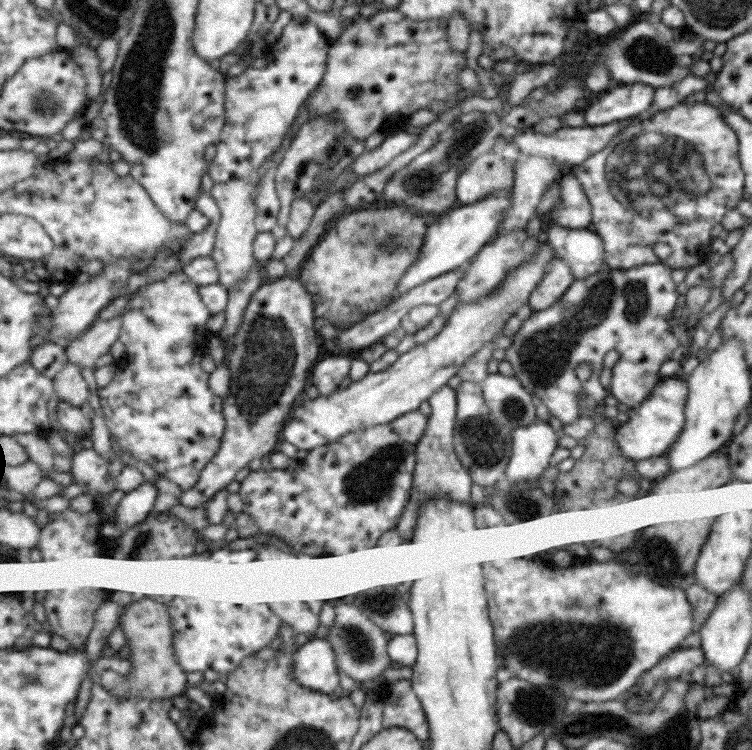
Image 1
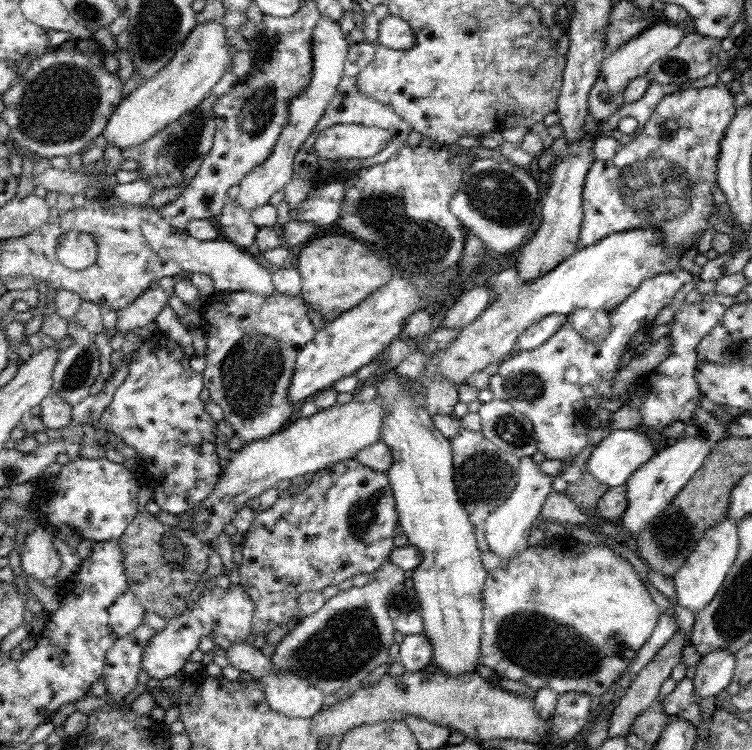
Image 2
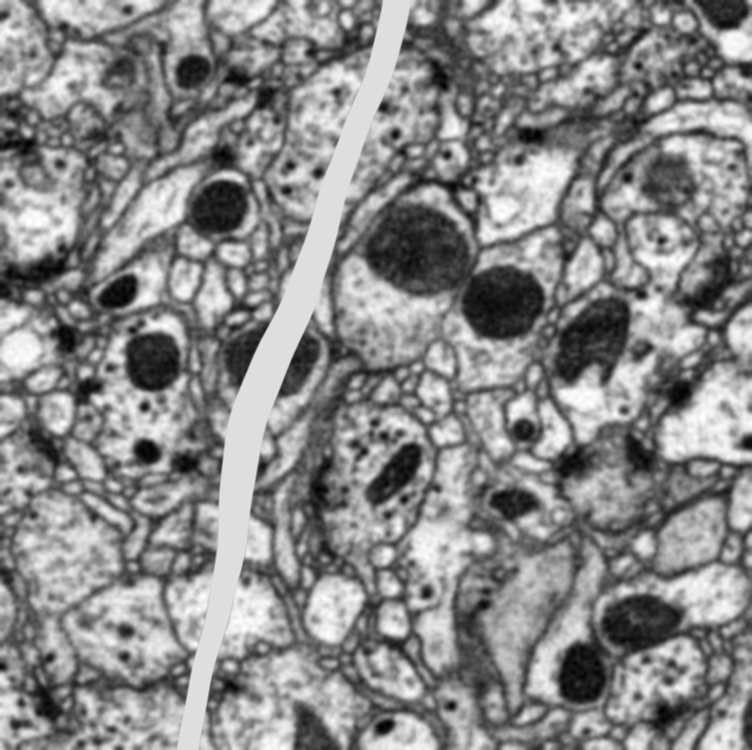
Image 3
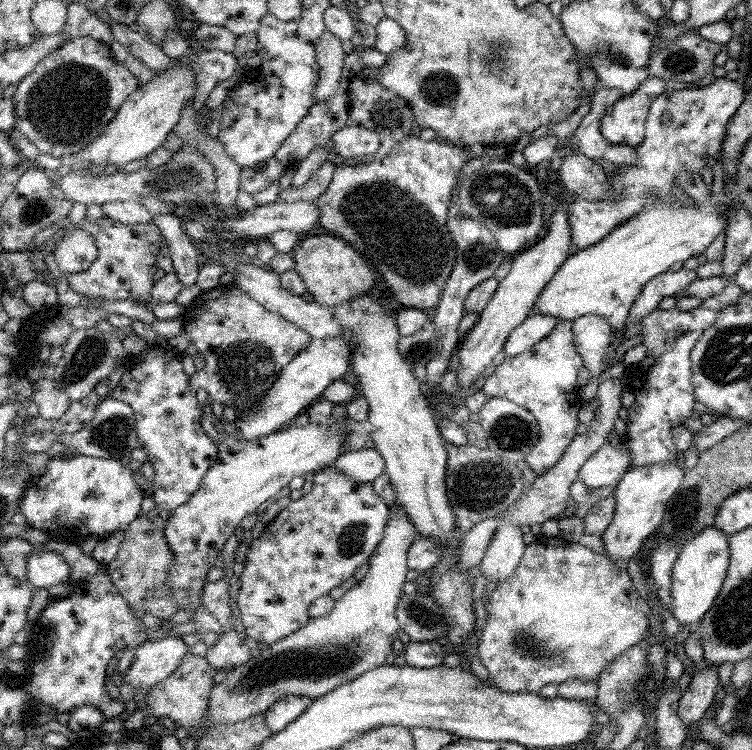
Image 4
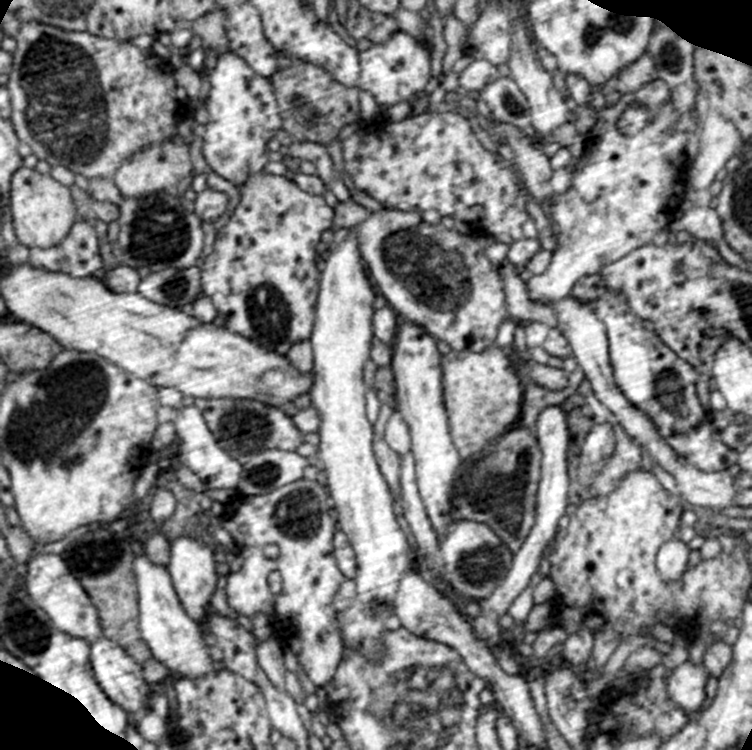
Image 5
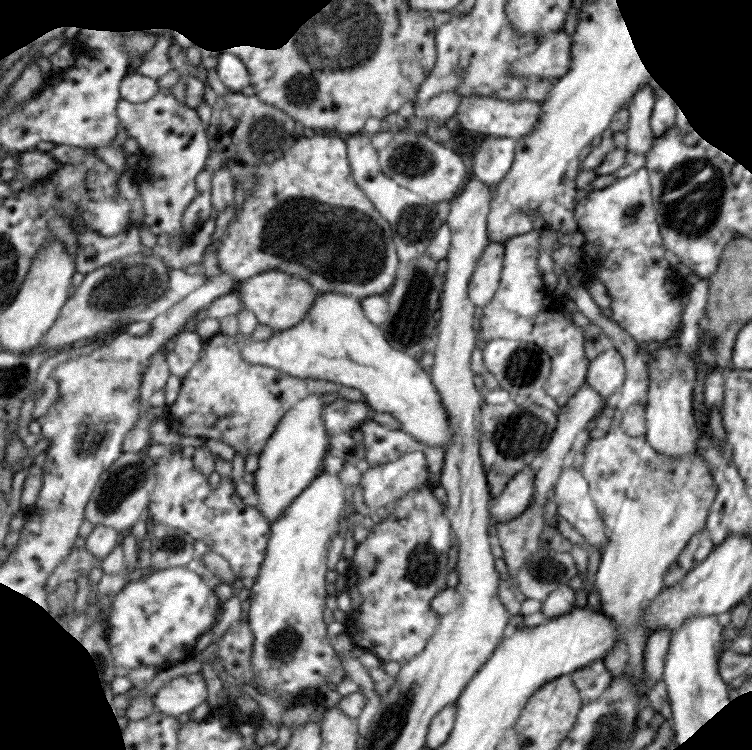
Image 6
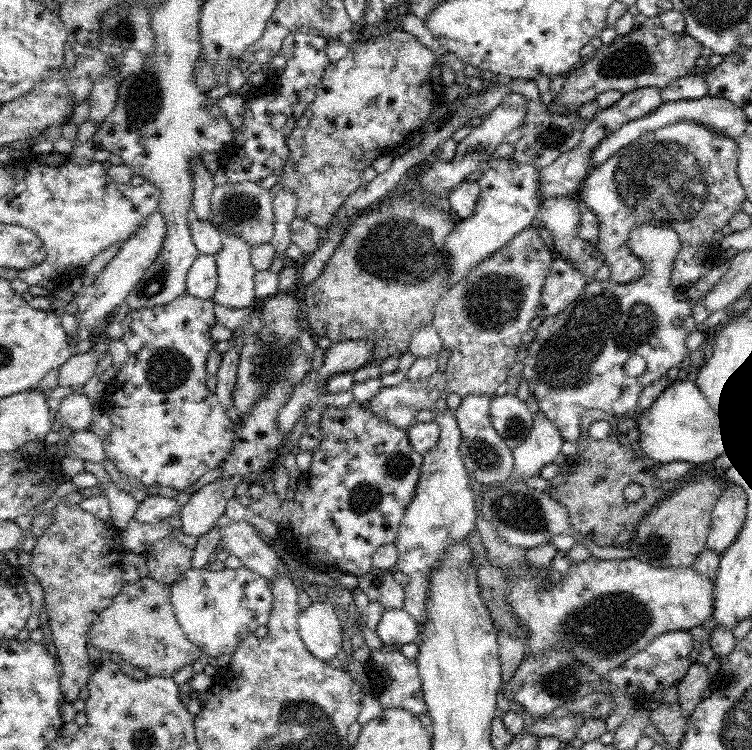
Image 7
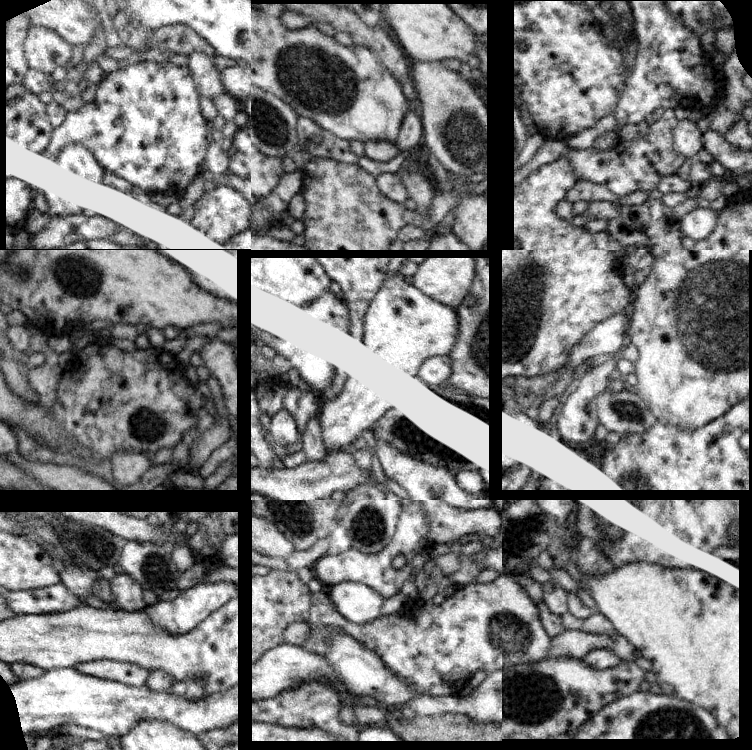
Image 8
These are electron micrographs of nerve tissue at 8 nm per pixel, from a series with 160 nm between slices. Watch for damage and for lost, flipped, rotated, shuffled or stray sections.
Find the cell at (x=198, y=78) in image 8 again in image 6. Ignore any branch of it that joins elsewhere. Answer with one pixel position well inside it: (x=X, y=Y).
(x=80, y=563)

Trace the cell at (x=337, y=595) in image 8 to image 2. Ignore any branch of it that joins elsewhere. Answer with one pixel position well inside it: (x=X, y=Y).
(x=613, y=461)

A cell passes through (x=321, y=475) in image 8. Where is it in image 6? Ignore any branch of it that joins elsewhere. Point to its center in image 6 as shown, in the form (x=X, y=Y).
(x=436, y=678)

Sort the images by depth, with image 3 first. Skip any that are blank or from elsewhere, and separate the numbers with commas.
3, 7, 1, 5, 2, 4, 6, 8

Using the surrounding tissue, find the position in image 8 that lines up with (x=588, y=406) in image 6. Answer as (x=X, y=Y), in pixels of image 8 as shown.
(x=333, y=590)

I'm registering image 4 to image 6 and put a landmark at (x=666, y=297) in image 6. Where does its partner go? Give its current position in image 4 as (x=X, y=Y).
(x=670, y=437)

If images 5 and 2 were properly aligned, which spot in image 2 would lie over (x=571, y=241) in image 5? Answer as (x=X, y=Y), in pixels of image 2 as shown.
(x=168, y=263)

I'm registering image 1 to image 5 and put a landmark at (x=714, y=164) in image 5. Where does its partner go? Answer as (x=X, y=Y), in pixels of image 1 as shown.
(x=33, y=159)

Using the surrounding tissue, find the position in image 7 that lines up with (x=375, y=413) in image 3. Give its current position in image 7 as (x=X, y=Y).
(x=363, y=410)

